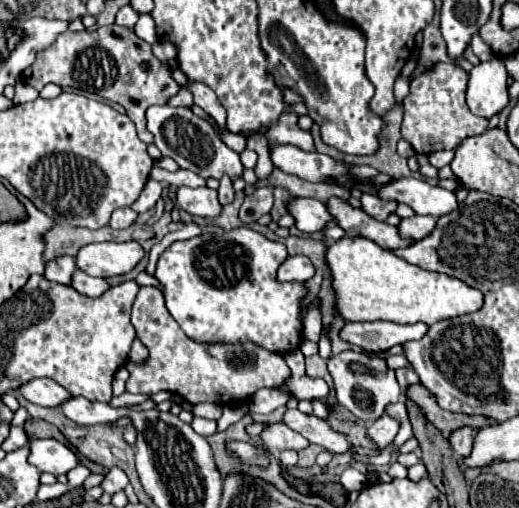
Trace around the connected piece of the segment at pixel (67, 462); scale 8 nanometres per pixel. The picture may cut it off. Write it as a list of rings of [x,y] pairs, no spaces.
[[[30,439],[28,461],[40,471],[52,475],[66,475],[78,465],[78,457],[72,453],[72,449],[56,439]]]

